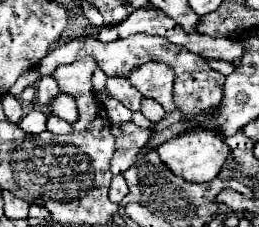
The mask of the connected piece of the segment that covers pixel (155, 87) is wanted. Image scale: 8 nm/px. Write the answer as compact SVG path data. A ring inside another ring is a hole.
M148 63L140 65L130 73L130 83L144 95L158 101L166 113L174 111L176 105L172 101L172 83L174 71L164 63Z

